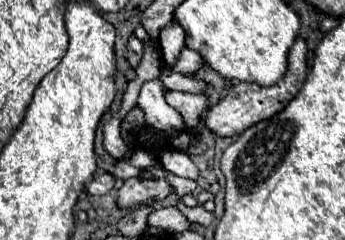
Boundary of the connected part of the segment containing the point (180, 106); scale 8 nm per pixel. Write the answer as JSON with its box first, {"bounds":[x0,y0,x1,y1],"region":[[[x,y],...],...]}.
{"bounds":[166,92,208,130],"region":[[[168,92],[166,102],[176,108],[190,130],[198,130],[202,114],[208,110],[208,96],[204,94],[184,94],[184,92]]]}

